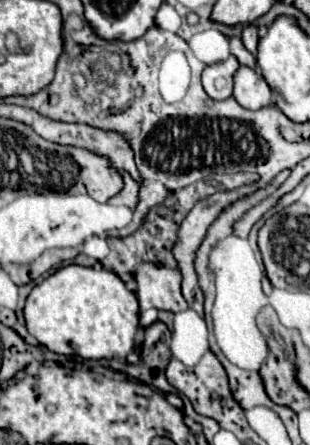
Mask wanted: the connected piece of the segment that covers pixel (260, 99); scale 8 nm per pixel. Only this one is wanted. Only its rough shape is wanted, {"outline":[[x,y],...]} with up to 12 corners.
{"outline":[[250,67],[234,75],[234,99],[246,109],[272,103],[270,87]]}

